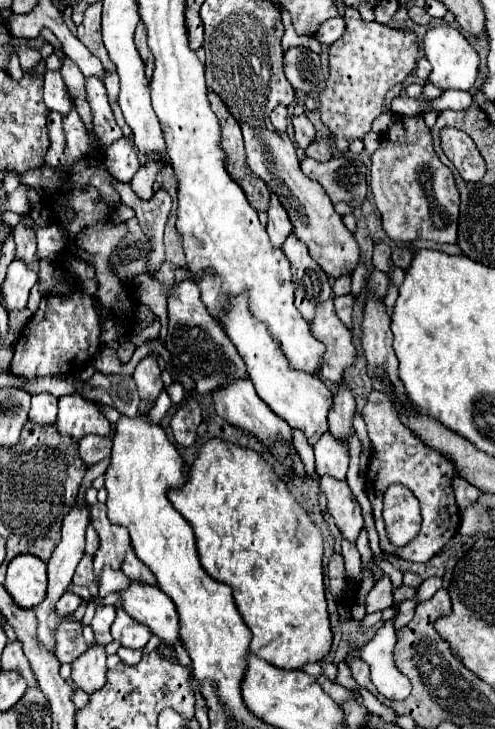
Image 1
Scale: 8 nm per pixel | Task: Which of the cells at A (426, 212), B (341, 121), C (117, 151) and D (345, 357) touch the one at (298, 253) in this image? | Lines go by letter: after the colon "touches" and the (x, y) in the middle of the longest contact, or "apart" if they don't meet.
A: apart
B: apart
C: apart
D: touches (316, 307)

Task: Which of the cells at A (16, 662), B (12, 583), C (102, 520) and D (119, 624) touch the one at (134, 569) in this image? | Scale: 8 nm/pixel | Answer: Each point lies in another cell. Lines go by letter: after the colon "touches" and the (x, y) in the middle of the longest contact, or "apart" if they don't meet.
A: apart
B: apart
C: touches (124, 557)
D: apart

